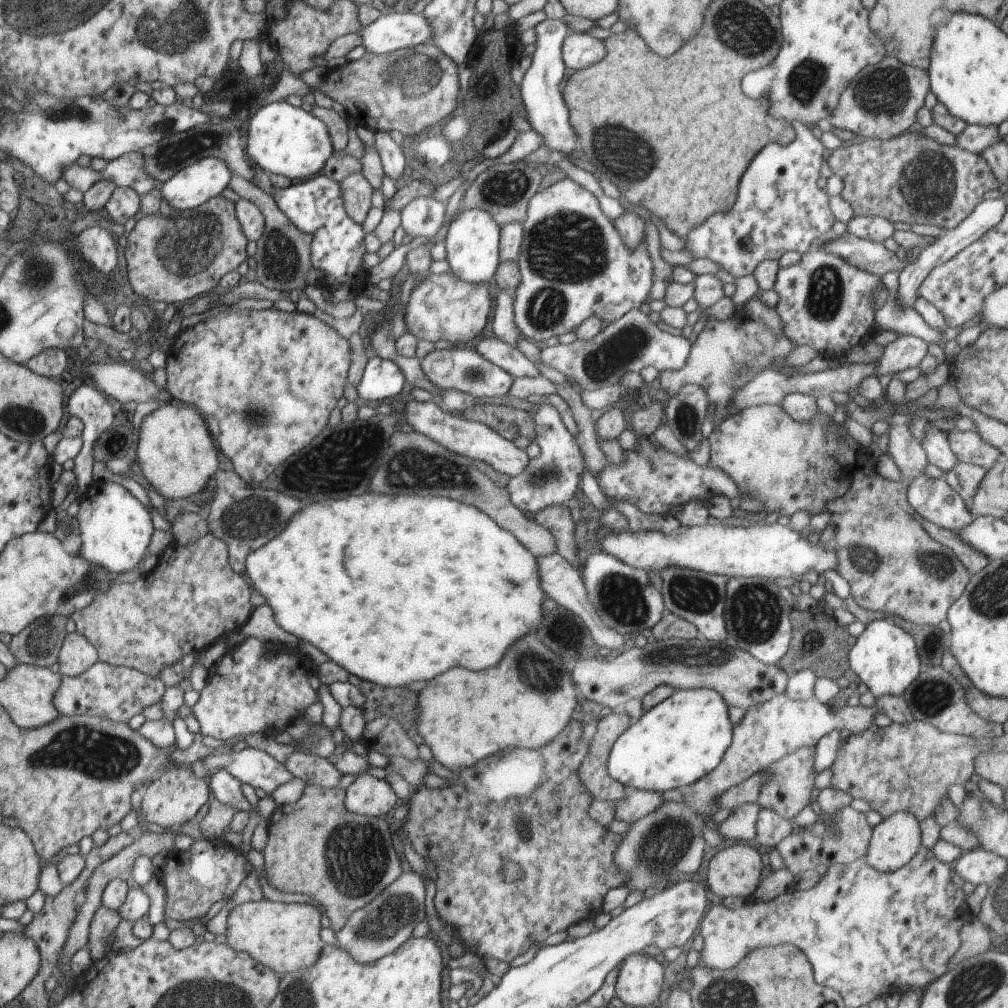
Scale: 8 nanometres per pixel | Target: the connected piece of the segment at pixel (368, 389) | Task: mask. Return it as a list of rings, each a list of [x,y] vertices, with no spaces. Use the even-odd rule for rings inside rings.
[[[376,355],[367,362],[356,388],[360,398],[378,402],[400,394],[406,382],[402,369],[393,360]]]

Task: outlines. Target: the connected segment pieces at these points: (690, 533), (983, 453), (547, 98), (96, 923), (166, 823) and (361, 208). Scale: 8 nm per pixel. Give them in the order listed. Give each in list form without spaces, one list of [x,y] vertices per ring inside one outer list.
[[[774,522],[773,524],[756,524],[748,528],[743,528],[740,526],[736,527],[730,527],[730,526],[723,526],[721,524],[708,524],[705,525],[694,525],[694,524],[684,524],[680,529],[678,529],[675,532],[662,532],[662,531],[618,531],[618,532],[606,532],[606,531],[600,531],[605,534],[605,536],[602,538],[602,540],[599,540],[600,542],[600,552],[604,552],[606,554],[609,554],[610,556],[613,556],[614,558],[617,558],[618,560],[621,560],[624,564],[627,564],[628,566],[631,566],[634,569],[640,569],[643,571],[646,571],[647,574],[649,572],[654,572],[656,569],[656,572],[659,571],[665,571],[666,569],[673,568],[679,568],[679,569],[688,569],[691,571],[698,571],[713,575],[724,575],[726,578],[750,578],[750,577],[762,577],[763,579],[775,579],[775,578],[788,578],[788,577],[794,577],[798,576],[798,574],[802,574],[805,576],[808,574],[808,572],[813,571],[817,574],[817,578],[821,580],[821,575],[824,571],[835,569],[837,568],[837,556],[836,556],[836,550],[835,547],[832,544],[832,541],[829,542],[829,544],[826,546],[826,548],[822,548],[822,546],[819,546],[818,543],[814,544],[814,546],[810,546],[808,544],[807,536],[808,534],[805,531],[802,532],[794,532],[788,528],[787,524],[778,524],[778,522]]]
[[[955,428],[947,434],[950,448],[960,463],[980,465],[989,471],[1001,455],[998,449],[984,442],[977,431],[959,431]]]
[[[545,19],[535,28],[536,50],[534,50],[532,64],[525,73],[520,85],[521,97],[527,112],[527,119],[531,124],[531,130],[542,135],[543,144],[555,152],[555,157],[567,156],[576,151],[578,144],[572,133],[573,128],[569,121],[568,107],[563,99],[563,91],[560,90],[560,82],[564,80],[566,66],[563,61],[561,48],[564,39],[568,36],[568,24],[565,20]]]
[[[100,906],[93,916],[90,930],[90,942],[88,948],[91,950],[93,960],[104,958],[110,953],[106,939],[121,922],[121,916],[115,910]]]
[[[184,766],[166,769],[147,786],[140,804],[141,816],[144,821],[158,824],[162,828],[184,824],[196,816],[196,812],[208,802],[208,796],[210,796],[208,784],[204,779],[188,776],[188,772],[184,772]]]
[[[360,172],[349,174],[339,182],[339,187],[342,191],[345,211],[354,222],[362,224],[372,207],[373,186]]]

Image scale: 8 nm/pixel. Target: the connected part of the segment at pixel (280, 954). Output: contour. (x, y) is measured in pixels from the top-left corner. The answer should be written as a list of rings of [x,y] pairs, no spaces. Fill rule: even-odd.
[[[262,899],[249,901],[232,908],[227,917],[227,943],[236,951],[248,953],[254,960],[271,968],[277,975],[311,967],[318,960],[324,943],[320,939],[320,930],[326,924],[316,906],[306,903],[284,903]]]

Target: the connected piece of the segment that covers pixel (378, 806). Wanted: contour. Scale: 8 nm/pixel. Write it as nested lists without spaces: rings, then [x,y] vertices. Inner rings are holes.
[[[363,773],[345,790],[345,808],[351,813],[385,817],[392,808],[400,808],[398,797],[386,780]]]

